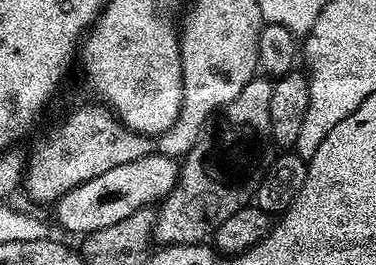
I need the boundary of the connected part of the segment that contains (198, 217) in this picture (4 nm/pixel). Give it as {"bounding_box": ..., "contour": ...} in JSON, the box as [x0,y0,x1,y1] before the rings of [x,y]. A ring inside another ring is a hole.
{"bounding_box":[155,78,273,245],"contour":[[[269,78],[250,79],[248,85],[240,89],[240,97],[228,101],[228,105],[208,117],[192,149],[181,160],[176,185],[157,208],[155,244],[177,245],[209,240],[232,213],[253,200],[254,190],[260,185],[272,155],[269,106],[273,87]]]}

